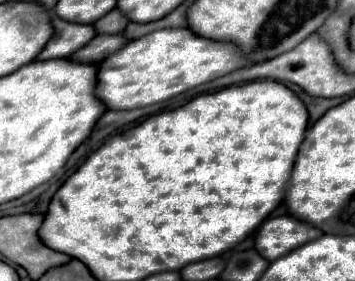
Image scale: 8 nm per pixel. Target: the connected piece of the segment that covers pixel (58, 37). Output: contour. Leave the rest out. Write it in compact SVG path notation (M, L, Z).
M53 18L55 34L37 56L37 60L51 60L51 58L69 58L75 50L87 46L91 38L95 38L95 26L79 26L77 22L63 22L61 18Z

